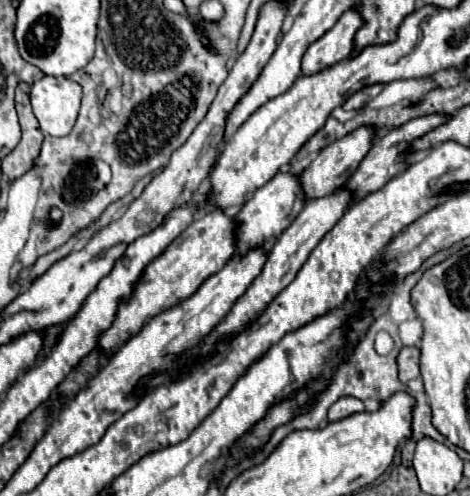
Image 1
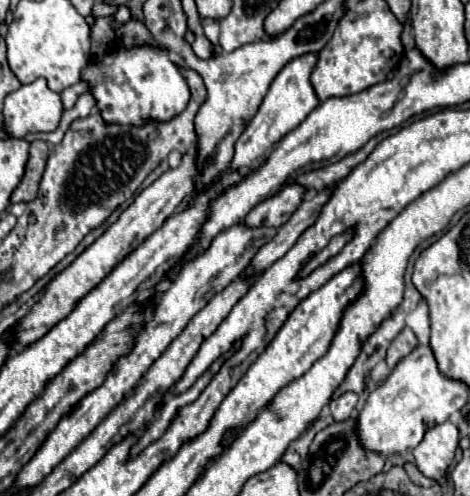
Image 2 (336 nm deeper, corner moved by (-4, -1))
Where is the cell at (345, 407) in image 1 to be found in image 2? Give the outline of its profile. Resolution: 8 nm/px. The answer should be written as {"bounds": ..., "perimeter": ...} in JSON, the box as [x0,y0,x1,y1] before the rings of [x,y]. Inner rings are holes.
{"bounds":[329,392,359,422],"perimeter":[[[345,392],[343,396],[335,398],[329,402],[329,408],[331,408],[331,414],[335,418],[335,422],[343,422],[351,416],[351,412],[357,408],[359,404],[359,396],[355,392]]]}

